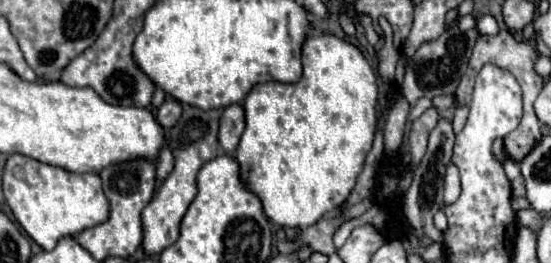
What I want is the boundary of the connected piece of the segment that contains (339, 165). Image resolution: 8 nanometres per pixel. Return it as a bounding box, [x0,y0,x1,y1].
[237,34,377,228]

